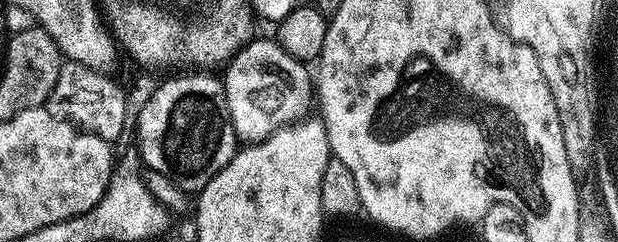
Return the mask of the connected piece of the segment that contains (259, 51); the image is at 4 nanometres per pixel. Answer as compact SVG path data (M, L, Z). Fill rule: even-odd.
M254 38L252 43L233 56L224 68L225 75L223 74L231 125L235 129L238 140L246 144L260 143L262 139L273 135L281 127L287 127L306 118L310 114L309 106L314 106L315 103L315 79L310 68L295 57L291 57L291 53L284 51L280 43L272 38L269 38L270 40L261 38Z

